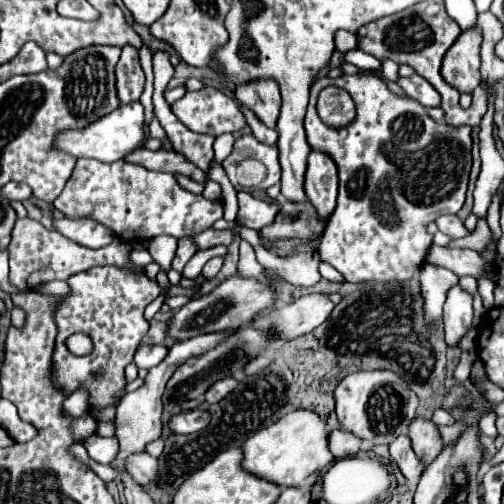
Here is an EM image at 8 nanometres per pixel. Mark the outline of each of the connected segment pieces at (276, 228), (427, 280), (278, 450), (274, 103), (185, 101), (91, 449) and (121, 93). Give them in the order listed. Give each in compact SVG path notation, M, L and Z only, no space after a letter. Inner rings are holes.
M286 202L272 226L266 226L260 230L260 236L266 240L276 238L310 238L316 234L322 234L324 222L316 216L316 210L312 204L292 204Z
M424 264L420 268L420 294L424 298L424 322L436 322L442 314L442 306L446 300L446 292L458 284L458 276L452 274L452 270L436 266L436 264Z
M296 410L286 414L276 424L256 432L242 444L242 452L242 466L246 472L276 482L282 488L304 488L306 484L312 484L314 478L310 476L322 472L334 460L328 450L328 428L320 416L310 410Z
M272 78L244 82L244 86L236 86L236 100L240 100L240 104L254 110L256 116L268 128L276 128L282 98L280 98L280 86L276 86Z
M210 86L198 92L186 92L184 98L172 104L172 112L192 132L210 134L214 138L226 132L240 132L248 126L236 100Z
M90 436L84 442L84 446L86 446L90 458L94 458L96 462L106 464L106 466L112 466L112 462L116 460L116 454L120 452L120 442L116 442L116 436L114 438Z
M134 46L122 48L122 56L116 64L116 90L122 104L138 100L144 90L144 72L140 68L138 50Z

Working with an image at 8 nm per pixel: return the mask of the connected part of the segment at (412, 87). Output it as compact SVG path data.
M418 74L410 76L410 78L400 78L398 86L414 100L418 100L422 106L426 108L434 108L440 106L440 94Z

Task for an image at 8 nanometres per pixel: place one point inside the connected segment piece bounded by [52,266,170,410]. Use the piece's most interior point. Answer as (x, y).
(107, 303)

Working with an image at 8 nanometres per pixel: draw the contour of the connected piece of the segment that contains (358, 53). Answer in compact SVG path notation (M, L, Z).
M359 48L350 50L344 54L344 61L364 70L380 70L381 62L374 56L365 53Z

